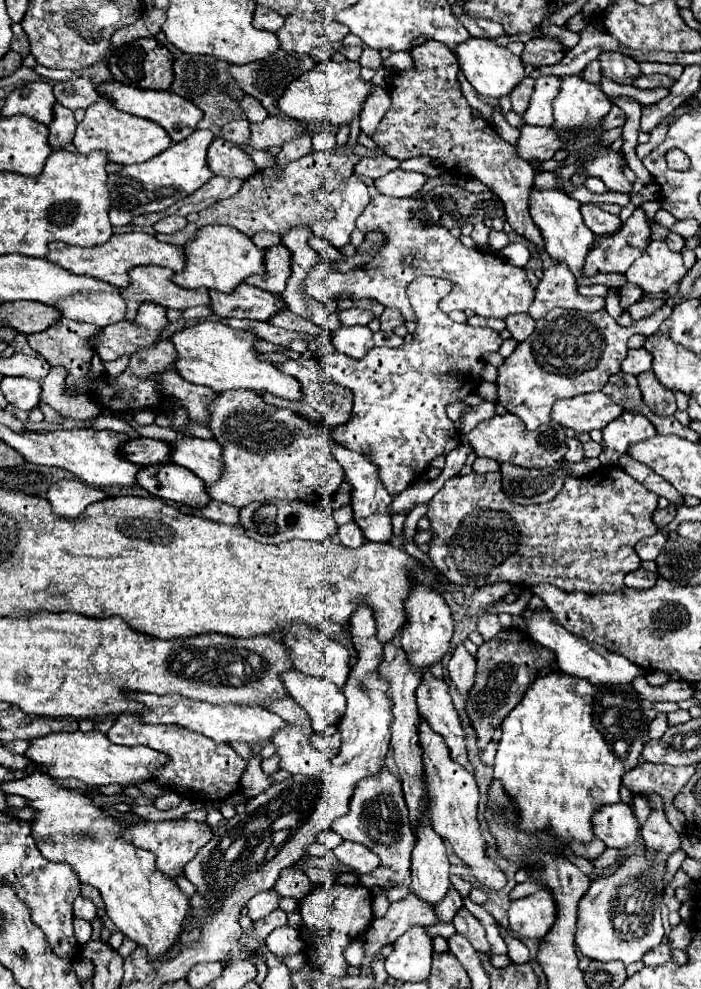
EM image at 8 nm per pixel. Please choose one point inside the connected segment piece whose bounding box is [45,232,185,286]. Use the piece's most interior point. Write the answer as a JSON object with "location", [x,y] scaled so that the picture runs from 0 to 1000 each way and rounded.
{"location":[157,265]}

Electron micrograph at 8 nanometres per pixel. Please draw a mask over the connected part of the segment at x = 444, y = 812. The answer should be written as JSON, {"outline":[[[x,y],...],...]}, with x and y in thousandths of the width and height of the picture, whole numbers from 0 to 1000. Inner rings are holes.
{"outline":[[[598,724],[601,730],[595,734],[598,740],[598,754],[603,758],[603,781],[606,781],[606,795],[609,795],[609,807],[612,807],[612,829],[618,839],[641,849],[646,853],[649,863],[669,876],[669,882],[698,900],[715,900],[720,896],[720,884],[692,866],[692,847],[683,841],[680,831],[680,811],[683,811],[683,799],[678,793],[678,787],[672,781],[666,781],[658,772],[652,772],[641,764],[641,756],[635,754],[635,748],[618,740],[618,736]]]}

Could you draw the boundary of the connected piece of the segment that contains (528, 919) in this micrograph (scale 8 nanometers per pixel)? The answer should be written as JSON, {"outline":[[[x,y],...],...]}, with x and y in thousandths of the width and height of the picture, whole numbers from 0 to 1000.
{"outline":[[[766,900],[757,906],[732,910],[726,916],[726,938],[752,948],[772,948],[783,942],[792,930],[789,906],[780,900]]]}

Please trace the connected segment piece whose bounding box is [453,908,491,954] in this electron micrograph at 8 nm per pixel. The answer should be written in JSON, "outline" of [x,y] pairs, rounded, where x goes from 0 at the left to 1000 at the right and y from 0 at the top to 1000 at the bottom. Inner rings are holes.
{"outline":[[[658,918],[652,922],[652,926],[646,928],[646,936],[649,940],[658,944],[658,946],[666,946],[669,952],[675,954],[675,959],[686,965],[700,965],[700,957],[692,948],[692,938],[686,936],[686,932],[672,924],[666,922],[663,918]]]}

